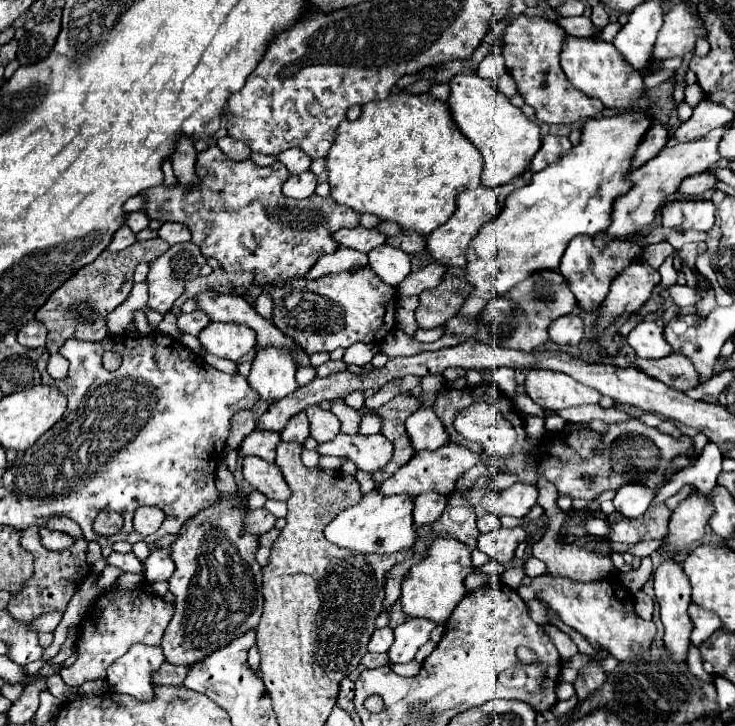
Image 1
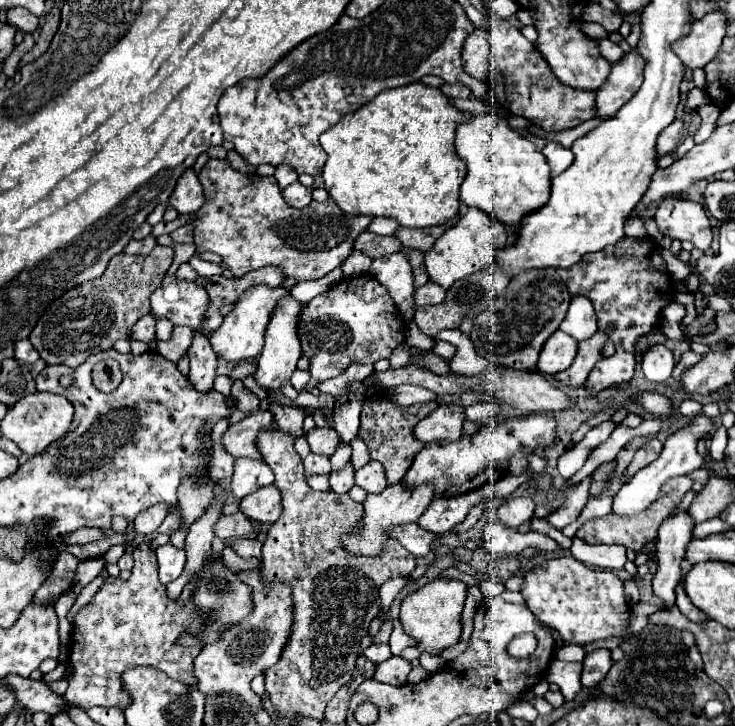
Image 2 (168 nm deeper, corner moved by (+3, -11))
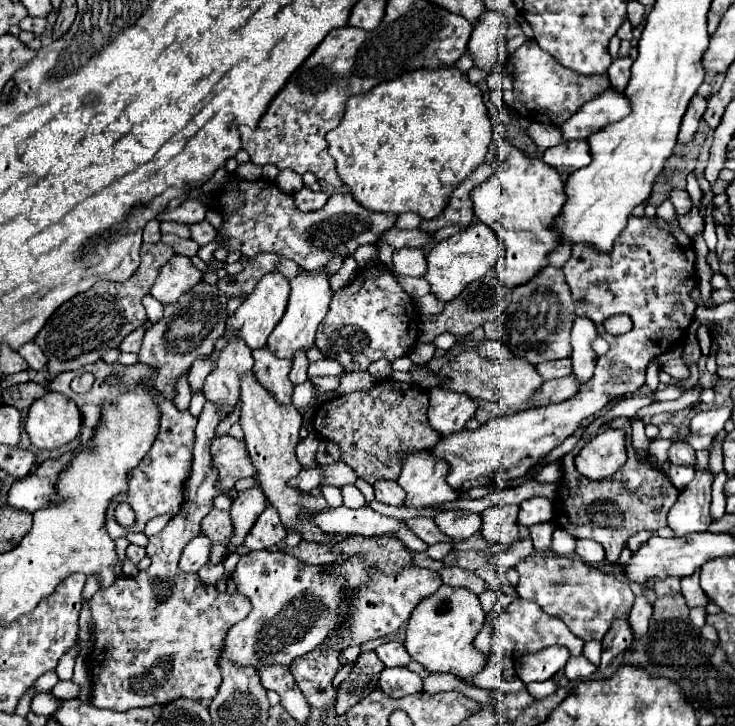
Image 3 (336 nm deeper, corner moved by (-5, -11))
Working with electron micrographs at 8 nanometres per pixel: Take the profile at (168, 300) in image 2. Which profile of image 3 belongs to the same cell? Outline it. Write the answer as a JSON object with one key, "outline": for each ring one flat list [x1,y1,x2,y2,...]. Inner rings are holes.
{"outline":[[174,255,156,277,156,285,150,287,150,295,160,303,176,303,182,293,190,291,202,279,202,271,198,271,188,257]]}

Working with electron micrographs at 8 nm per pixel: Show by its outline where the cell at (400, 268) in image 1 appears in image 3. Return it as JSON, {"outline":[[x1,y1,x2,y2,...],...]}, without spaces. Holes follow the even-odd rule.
{"outline":[[402,247,394,251,394,271,400,275,422,277,426,273,426,253,418,247]]}

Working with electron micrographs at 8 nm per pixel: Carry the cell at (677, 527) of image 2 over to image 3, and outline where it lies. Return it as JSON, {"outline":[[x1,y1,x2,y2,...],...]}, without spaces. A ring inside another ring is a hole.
{"outline":[[710,469,696,471,694,479,684,487,678,497,678,503,668,513,668,527,674,531,676,537,692,533,692,531,706,531,712,523,710,519,710,491,712,491,714,475]]}

